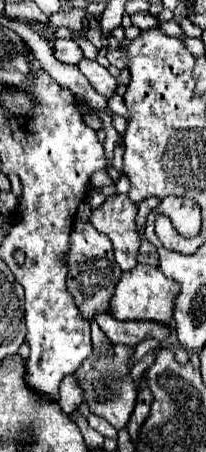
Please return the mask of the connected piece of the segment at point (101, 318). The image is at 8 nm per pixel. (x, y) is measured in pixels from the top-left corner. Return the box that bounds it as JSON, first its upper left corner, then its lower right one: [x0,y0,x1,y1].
[94,310,174,346]

